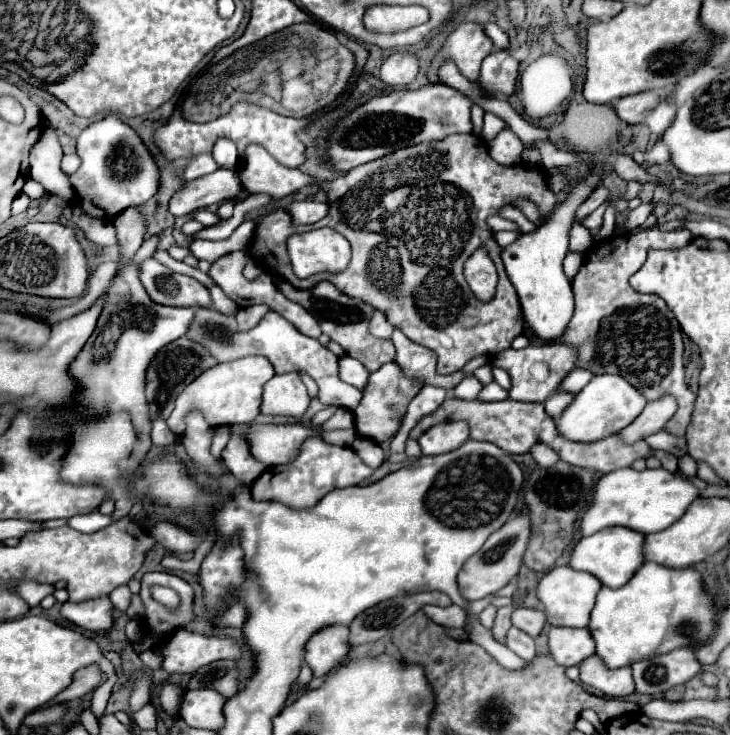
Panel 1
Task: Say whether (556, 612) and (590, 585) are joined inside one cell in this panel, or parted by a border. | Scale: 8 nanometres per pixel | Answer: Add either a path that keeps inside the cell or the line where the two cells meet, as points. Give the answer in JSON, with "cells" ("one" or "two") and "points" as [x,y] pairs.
{"cells":"one","points":[[578,607]]}

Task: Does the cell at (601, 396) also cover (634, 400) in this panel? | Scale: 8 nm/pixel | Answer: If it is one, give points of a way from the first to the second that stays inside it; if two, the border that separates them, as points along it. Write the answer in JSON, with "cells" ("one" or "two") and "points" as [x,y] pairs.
{"cells":"one","points":[[617,393]]}

